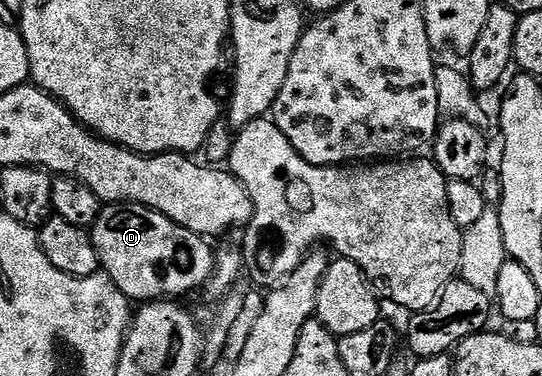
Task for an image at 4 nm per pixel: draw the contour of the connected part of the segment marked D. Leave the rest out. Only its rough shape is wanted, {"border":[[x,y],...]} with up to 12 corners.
{"border":[[108,203],[100,268],[136,303],[209,284],[205,238],[145,205]]}

